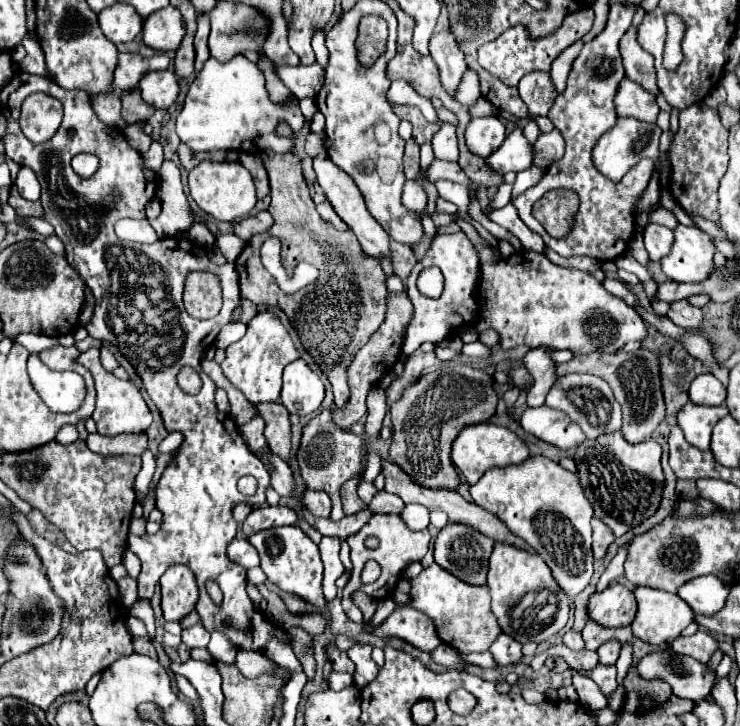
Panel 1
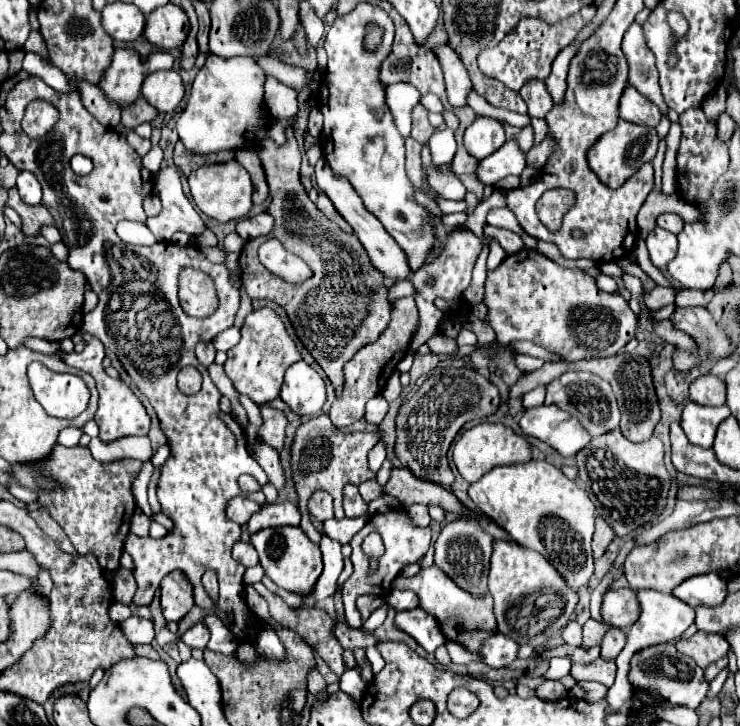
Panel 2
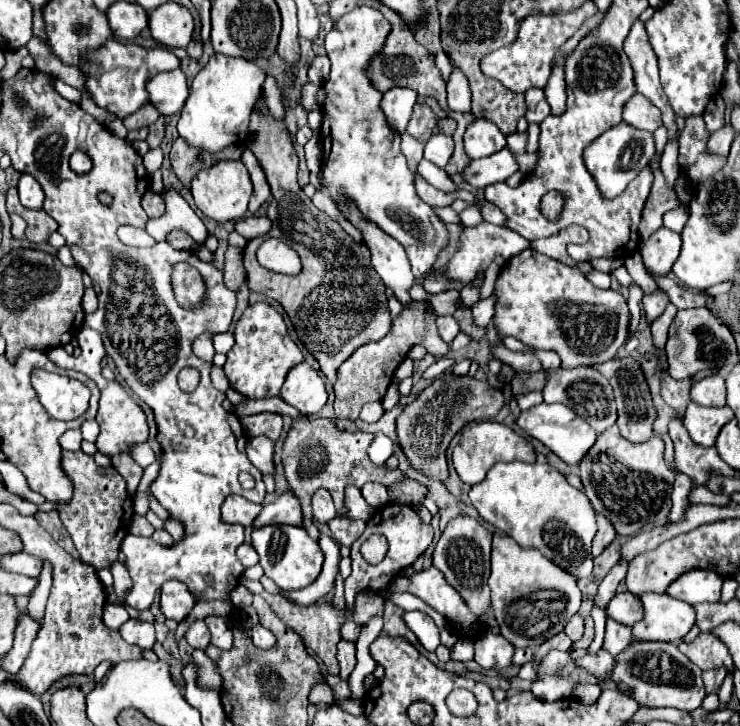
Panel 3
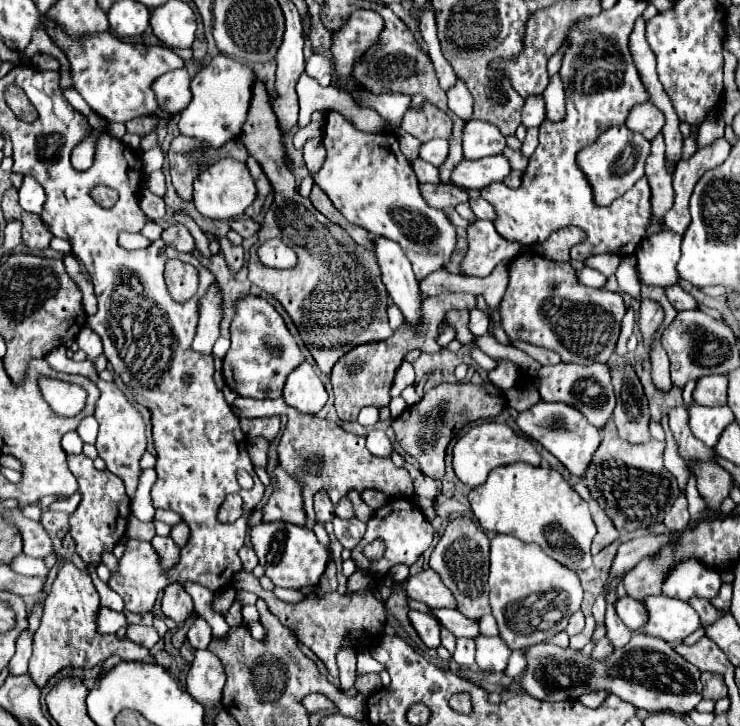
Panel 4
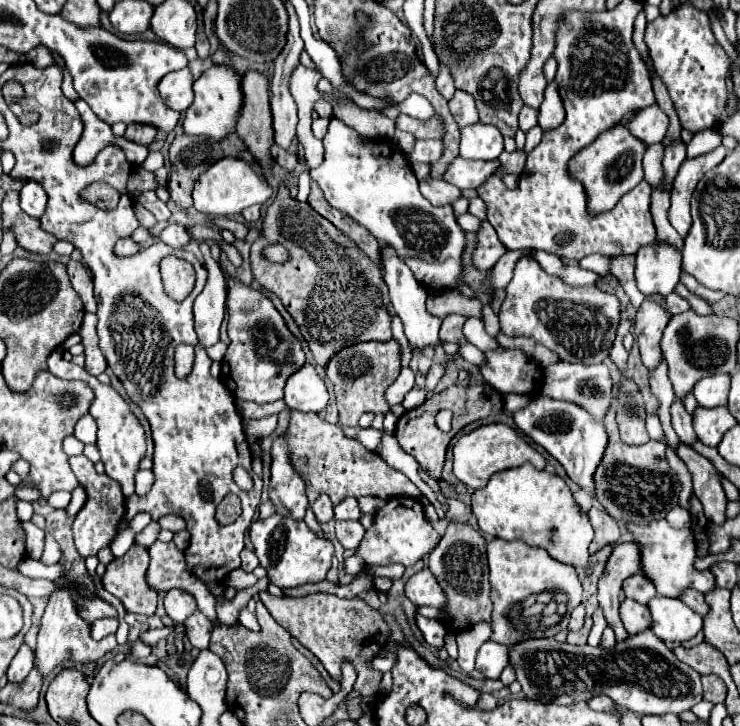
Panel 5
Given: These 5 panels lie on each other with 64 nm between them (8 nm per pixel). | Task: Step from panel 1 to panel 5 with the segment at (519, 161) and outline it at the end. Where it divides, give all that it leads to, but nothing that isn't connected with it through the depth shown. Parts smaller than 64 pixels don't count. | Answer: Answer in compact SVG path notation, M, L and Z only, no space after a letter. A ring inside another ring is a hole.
M456 158L446 174L444 180L458 186L460 190L464 188L480 188L484 180L494 176L500 168L500 160L466 160L466 158Z

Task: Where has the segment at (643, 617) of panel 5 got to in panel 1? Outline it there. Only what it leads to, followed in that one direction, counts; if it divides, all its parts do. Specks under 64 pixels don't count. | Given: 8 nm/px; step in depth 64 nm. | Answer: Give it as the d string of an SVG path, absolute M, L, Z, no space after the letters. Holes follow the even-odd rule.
M612 582L602 592L590 594L586 612L592 622L604 628L630 626L636 614L636 600L632 596L632 590L618 582Z

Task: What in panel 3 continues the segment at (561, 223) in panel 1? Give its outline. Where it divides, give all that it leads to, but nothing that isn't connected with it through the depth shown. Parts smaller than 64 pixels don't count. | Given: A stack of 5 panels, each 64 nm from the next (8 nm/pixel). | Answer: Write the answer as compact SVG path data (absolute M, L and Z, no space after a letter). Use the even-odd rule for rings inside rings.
M548 192L544 198L542 198L542 214L554 222L560 212L562 212L562 206L564 206L564 196L560 192Z

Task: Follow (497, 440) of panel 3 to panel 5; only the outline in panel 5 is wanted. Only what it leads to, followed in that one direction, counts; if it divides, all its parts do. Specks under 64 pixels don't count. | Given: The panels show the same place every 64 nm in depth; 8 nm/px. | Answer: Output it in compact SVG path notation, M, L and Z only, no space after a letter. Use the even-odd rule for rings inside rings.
M484 424L472 430L470 434L464 434L454 444L454 476L466 484L472 490L484 488L488 478L494 472L522 466L524 462L534 464L538 470L546 466L546 460L538 450L534 450L522 436L518 436L516 430L512 430L508 424Z

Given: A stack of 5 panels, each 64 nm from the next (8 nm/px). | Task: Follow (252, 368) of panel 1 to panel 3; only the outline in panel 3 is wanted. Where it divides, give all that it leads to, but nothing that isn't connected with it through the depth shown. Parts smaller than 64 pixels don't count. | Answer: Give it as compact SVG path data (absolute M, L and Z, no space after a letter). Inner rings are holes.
M266 302L252 304L244 310L242 318L238 320L234 336L236 336L236 344L226 354L228 360L224 364L224 372L230 380L230 386L240 394L244 394L246 398L278 396L288 370L304 360L300 348L288 336L284 318Z

